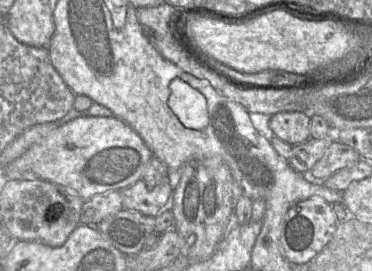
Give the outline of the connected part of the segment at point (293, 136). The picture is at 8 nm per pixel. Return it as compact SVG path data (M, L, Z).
M278 112L271 116L269 127L276 137L297 145L311 138L310 117L308 112Z

